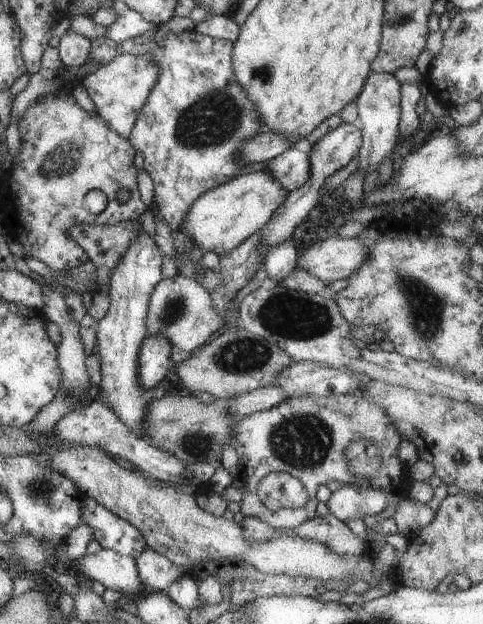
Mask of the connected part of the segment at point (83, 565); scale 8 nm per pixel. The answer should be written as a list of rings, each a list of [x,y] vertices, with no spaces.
[[[102,549],[92,555],[85,553],[69,566],[71,573],[79,574],[90,583],[99,582],[105,588],[121,591],[134,598],[145,592],[146,586],[139,578],[137,563],[133,557]]]

